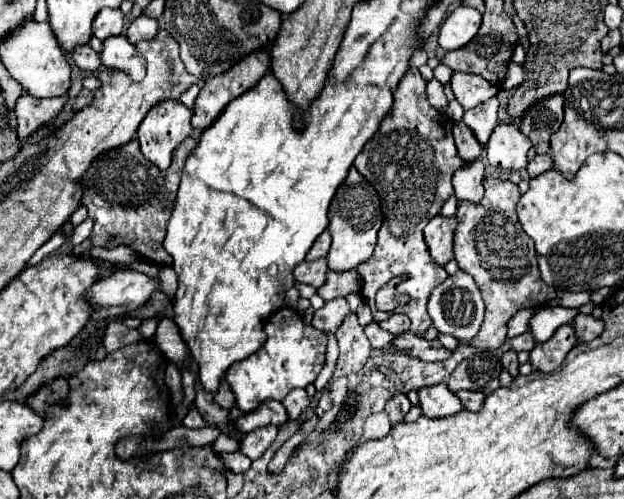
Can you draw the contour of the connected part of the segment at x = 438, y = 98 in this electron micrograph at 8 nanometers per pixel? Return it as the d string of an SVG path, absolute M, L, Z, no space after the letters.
M438 80L428 82L428 102L432 104L432 108L436 108L440 112L446 112L446 108L448 108L448 100L446 100L442 84Z

